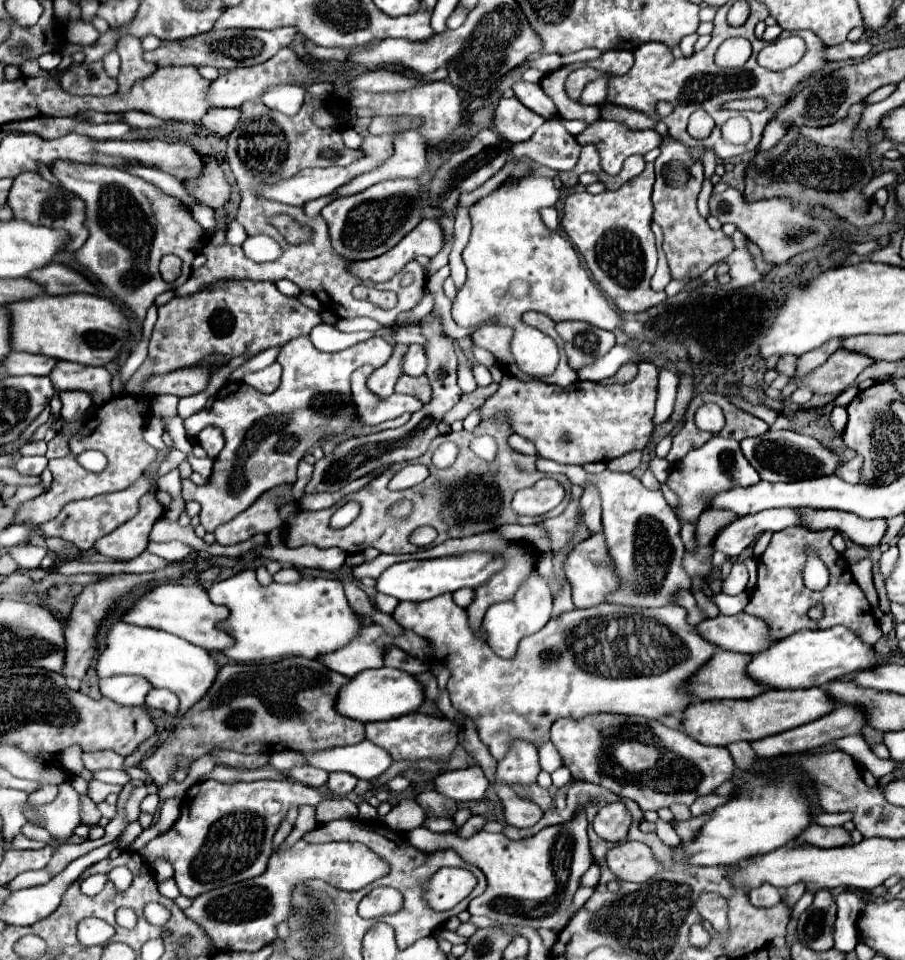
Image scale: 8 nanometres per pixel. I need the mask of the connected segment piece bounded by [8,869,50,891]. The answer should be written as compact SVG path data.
M40 869L40 871L26 871L26 873L20 873L10 885L8 889L16 891L16 889L24 889L24 887L32 887L32 885L40 885L40 883L46 883L50 879L50 875Z

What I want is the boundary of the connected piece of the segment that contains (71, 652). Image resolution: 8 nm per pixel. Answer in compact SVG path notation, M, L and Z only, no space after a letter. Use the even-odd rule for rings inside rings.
M186 559L182 563L170 563L164 569L152 571L152 573L118 573L118 575L100 575L100 581L90 583L82 589L82 593L76 597L76 603L72 607L70 619L66 623L66 667L62 675L72 675L82 679L86 675L86 669L92 665L94 651L96 651L96 633L100 629L100 623L108 617L110 609L114 603L122 597L128 595L136 585L142 583L154 583L154 581L166 581L166 579L180 579L184 573L194 569L194 559Z

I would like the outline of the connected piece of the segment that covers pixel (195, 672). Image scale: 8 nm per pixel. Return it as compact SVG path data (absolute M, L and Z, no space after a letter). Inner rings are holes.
M116 623L112 625L108 633L108 645L104 653L100 653L96 663L98 677L112 677L112 675L140 675L154 683L154 687L170 689L180 699L179 721L184 713L196 705L212 687L216 681L216 675L220 671L216 659L202 647L192 645L172 633L160 631L160 629L146 629L130 623Z

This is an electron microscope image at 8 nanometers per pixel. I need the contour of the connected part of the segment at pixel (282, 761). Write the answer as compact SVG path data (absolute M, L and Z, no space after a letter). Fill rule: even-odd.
M282 751L282 753L270 755L270 765L272 765L276 771L284 773L284 771L288 771L292 765L302 765L302 763L300 763L300 757L294 755L292 751Z

